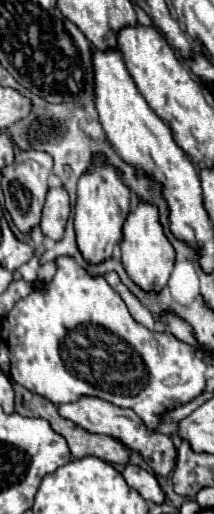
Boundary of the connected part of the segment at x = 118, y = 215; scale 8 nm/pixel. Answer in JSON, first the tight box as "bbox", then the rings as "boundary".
{"bbox":[75,158,131,264],"boundary":[[[95,158],[93,168],[79,178],[77,186],[77,206],[75,206],[75,232],[77,248],[89,260],[89,264],[101,264],[111,258],[115,244],[123,238],[123,224],[129,214],[131,194],[121,182],[121,176],[115,168],[103,166],[103,158]]]}

